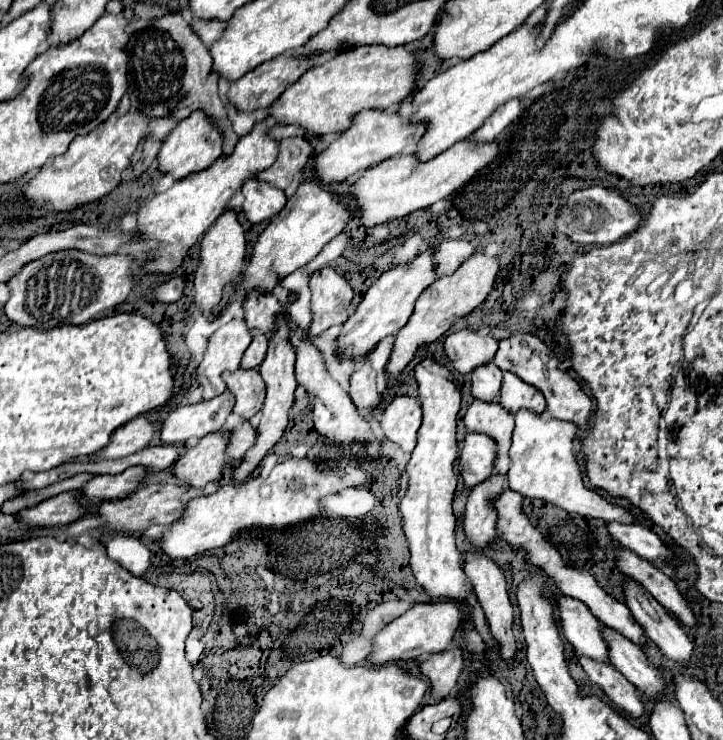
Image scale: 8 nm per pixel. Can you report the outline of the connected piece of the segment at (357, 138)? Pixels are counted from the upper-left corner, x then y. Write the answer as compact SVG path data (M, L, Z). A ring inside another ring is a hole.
M361 111L357 117L353 117L351 127L341 133L339 139L335 139L323 153L315 159L315 175L321 183L341 183L347 177L381 163L391 157L399 157L405 153L413 153L421 135L425 129L421 125L413 125L409 119L401 117L399 113L385 113L385 111Z

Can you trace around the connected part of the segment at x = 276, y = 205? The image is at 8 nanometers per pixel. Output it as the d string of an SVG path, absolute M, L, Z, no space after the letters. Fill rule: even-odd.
M249 179L249 183L243 185L243 211L251 223L261 223L273 215L277 215L285 207L285 193L265 181Z

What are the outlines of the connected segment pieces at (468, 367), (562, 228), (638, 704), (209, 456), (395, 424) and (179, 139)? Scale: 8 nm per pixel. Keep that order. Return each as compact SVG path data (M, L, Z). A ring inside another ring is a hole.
M473 329L451 333L445 339L445 355L453 361L453 369L461 375L469 375L473 369L491 363L495 351L497 341L491 335Z
M599 185L571 193L567 205L559 207L555 227L559 233L569 237L579 245L611 245L629 233L633 233L641 223L639 209L627 203L615 189L605 189Z
M577 657L587 677L597 683L603 693L621 709L625 709L631 717L641 717L645 713L643 701L639 699L639 691L635 685L631 685L613 665L593 661L589 657Z
M227 431L203 437L173 463L173 475L191 489L203 489L209 481L217 481L225 467L227 439Z
M395 397L381 415L381 431L385 439L397 443L405 453L415 447L415 435L421 427L421 405L413 397Z
M191 113L185 121L177 123L175 129L163 139L163 145L157 155L157 169L161 173L171 173L175 181L179 181L181 177L189 177L191 173L199 173L221 157L221 143L223 141L217 125L209 121L203 113Z

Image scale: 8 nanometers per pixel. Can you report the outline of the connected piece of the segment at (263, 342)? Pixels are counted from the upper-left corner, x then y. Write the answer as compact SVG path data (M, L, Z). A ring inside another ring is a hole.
M257 333L249 345L249 349L245 351L243 355L243 361L241 361L241 367L243 369L253 369L253 367L259 367L261 361L265 359L265 353L267 353L267 345L269 345L269 339L267 335L263 333Z

